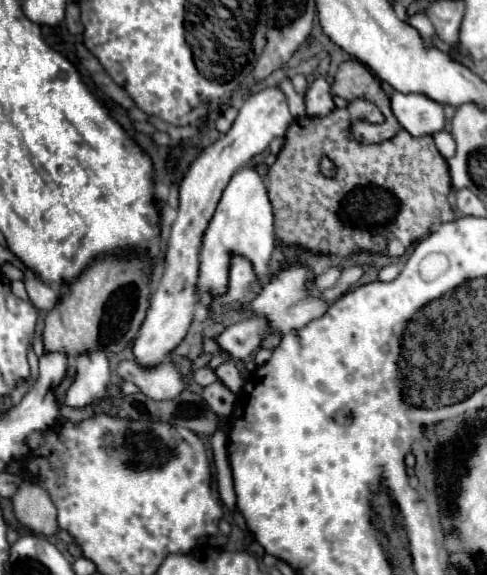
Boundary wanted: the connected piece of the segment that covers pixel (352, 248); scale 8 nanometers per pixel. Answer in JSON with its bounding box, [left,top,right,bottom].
[265,99,455,258]

